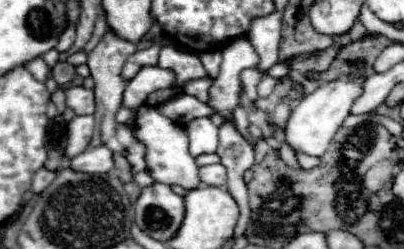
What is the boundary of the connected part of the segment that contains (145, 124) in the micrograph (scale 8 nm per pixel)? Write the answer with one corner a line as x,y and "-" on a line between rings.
141,106
137,116
137,138
147,146
147,168
153,174
155,182
163,182
169,186
183,186
185,190
195,190
201,186
201,178
197,174
195,158
187,150
187,132
175,120
163,116
155,106

